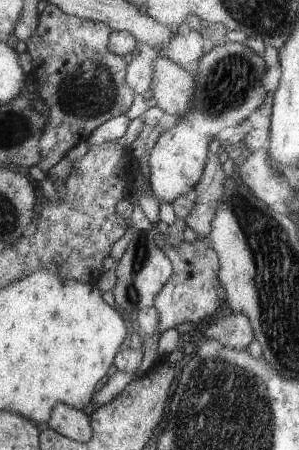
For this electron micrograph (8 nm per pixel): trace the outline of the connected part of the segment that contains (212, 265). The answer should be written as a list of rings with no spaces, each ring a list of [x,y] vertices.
[[[154,232],[153,239],[156,247],[163,249],[162,253],[172,266],[171,276],[153,299],[152,307],[155,307],[158,315],[157,333],[161,335],[186,320],[192,323],[202,322],[205,317],[215,314],[224,302],[225,287],[218,279],[217,255],[211,249],[207,239],[198,236],[191,243],[181,240],[175,247],[164,244],[161,233]]]

